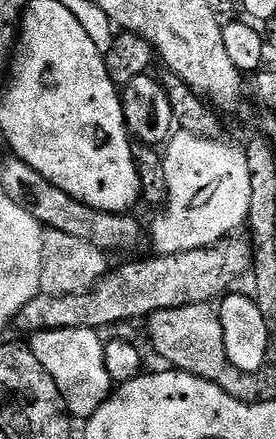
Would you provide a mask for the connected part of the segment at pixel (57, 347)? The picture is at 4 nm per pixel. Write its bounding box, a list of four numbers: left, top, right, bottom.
[30,328,114,422]

